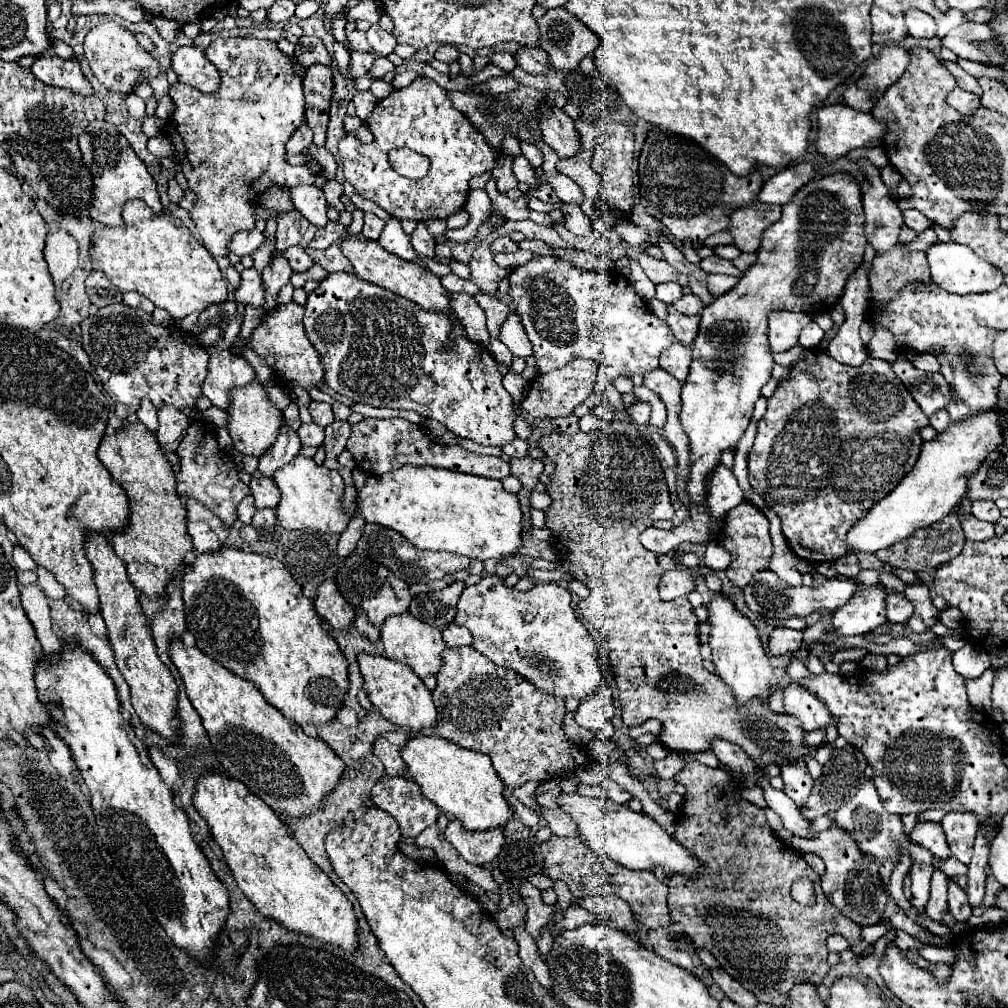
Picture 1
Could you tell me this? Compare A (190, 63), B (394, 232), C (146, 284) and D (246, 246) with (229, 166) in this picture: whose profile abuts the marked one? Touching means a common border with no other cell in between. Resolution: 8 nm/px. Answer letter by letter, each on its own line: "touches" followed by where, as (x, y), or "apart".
A: touches (216, 70)
B: apart
C: touches (207, 250)
D: touches (234, 233)

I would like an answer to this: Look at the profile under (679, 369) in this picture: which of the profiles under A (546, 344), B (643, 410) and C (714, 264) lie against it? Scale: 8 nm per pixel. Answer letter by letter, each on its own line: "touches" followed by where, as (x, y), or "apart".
A: touches (661, 352)
B: apart
C: apart

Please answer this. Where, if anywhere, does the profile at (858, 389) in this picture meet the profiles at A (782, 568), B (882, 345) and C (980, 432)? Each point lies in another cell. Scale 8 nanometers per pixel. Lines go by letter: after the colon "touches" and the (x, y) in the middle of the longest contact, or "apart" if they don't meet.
A: touches (780, 522)
B: touches (879, 359)
C: touches (872, 507)

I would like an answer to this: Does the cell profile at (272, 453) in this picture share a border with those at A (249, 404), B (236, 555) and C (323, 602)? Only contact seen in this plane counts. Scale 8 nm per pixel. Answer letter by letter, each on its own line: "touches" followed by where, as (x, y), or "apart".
A: touches (274, 439)
B: apart
C: apart

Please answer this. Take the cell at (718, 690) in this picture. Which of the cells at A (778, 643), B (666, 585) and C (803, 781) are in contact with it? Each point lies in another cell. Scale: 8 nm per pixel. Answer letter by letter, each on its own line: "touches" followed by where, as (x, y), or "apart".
A: apart
B: touches (659, 594)
C: touches (790, 760)

